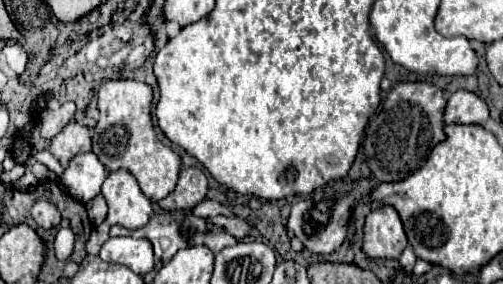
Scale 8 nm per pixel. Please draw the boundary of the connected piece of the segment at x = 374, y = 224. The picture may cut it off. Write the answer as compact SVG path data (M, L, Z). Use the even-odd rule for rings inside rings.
M382 205L366 217L362 249L370 259L398 259L406 247L408 239L394 207Z

